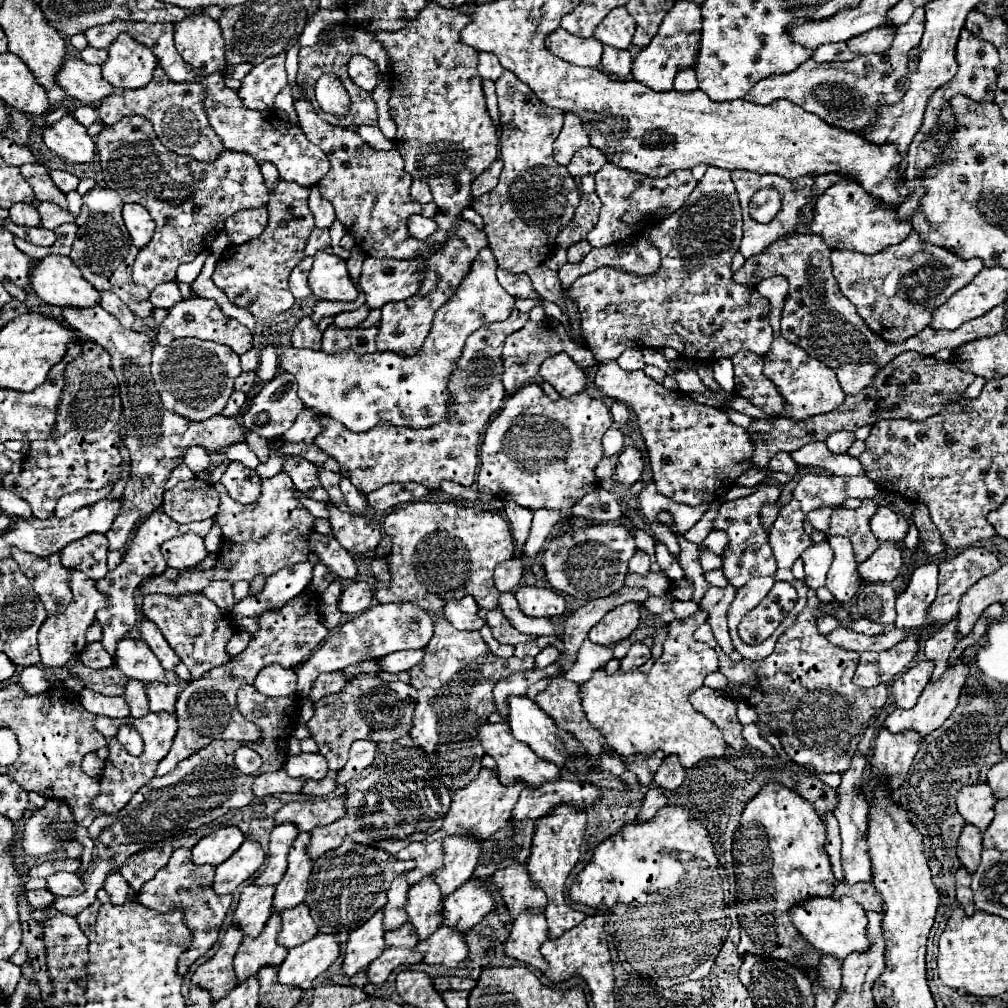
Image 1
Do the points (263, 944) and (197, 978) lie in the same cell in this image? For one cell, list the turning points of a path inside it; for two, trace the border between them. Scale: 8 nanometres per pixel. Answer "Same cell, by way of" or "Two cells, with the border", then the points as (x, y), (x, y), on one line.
Two cells, with the border (239, 984), (238, 980), (236, 979), (236, 974), (234, 973), (233, 962), (238, 947), (240, 946), (240, 943), (242, 942), (242, 939), (245, 936)

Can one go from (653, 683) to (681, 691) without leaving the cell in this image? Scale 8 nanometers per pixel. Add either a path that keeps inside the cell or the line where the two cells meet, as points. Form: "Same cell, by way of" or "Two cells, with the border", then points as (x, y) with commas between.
Same cell, by way of (668, 680)

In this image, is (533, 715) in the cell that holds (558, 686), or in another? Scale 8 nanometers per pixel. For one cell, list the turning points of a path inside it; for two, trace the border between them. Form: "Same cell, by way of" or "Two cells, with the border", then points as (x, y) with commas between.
Two cells, with the border (534, 700), (554, 720), (554, 723), (560, 729), (567, 731), (580, 742), (587, 756)

